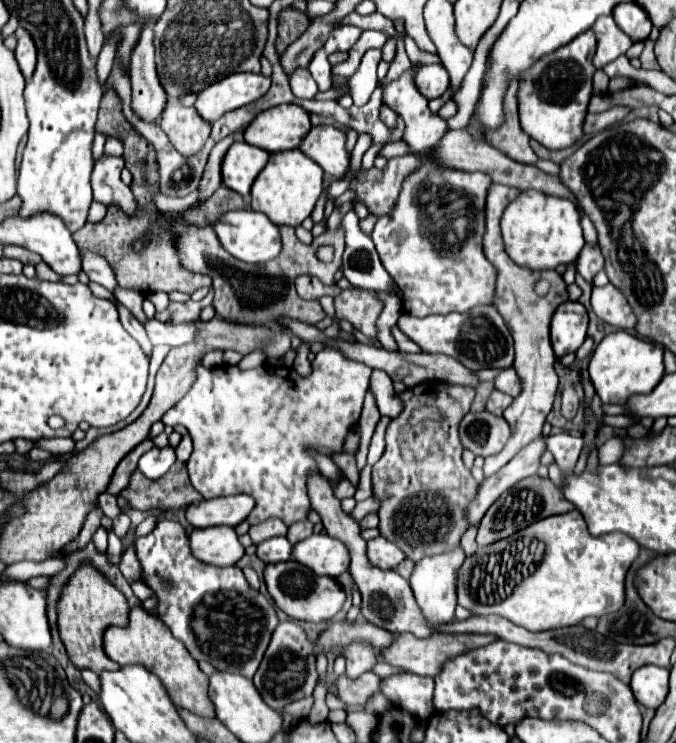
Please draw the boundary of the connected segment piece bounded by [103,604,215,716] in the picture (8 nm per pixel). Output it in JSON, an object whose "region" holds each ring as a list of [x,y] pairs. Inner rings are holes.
{"region":[[[141,604],[131,608],[127,628],[113,626],[105,630],[103,650],[117,664],[131,664],[131,662],[145,664],[161,680],[173,704],[187,708],[189,712],[195,712],[199,716],[215,716],[215,708],[207,696],[207,676],[199,670],[195,658],[191,658],[185,644],[177,640],[171,634],[171,630],[151,612],[147,612]]]}

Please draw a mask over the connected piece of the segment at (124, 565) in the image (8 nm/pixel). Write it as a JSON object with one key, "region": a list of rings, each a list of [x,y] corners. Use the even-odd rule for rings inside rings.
{"region":[[[129,546],[125,552],[123,552],[123,558],[121,558],[121,564],[119,564],[123,576],[131,582],[131,580],[139,580],[141,578],[141,566],[139,566],[139,560],[135,556],[135,548]]]}

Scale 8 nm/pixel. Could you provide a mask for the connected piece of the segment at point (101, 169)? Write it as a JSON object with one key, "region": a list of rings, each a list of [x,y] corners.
{"region":[[[103,154],[93,168],[91,176],[91,186],[93,186],[93,198],[97,202],[103,202],[105,206],[117,204],[121,206],[127,214],[135,214],[137,202],[133,200],[133,194],[129,186],[121,182],[121,170],[125,162],[123,158]]]}

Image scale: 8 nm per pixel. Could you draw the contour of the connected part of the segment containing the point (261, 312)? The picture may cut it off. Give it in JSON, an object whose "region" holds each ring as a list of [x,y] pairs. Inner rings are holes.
{"region":[[[175,220],[173,230],[177,234],[177,248],[179,248],[181,264],[191,272],[201,272],[201,274],[207,274],[213,278],[213,290],[215,290],[213,308],[227,322],[265,326],[277,318],[291,318],[291,320],[301,320],[305,324],[317,324],[319,320],[323,320],[327,316],[323,312],[319,300],[299,298],[299,294],[295,290],[295,278],[301,274],[315,274],[315,276],[319,276],[319,280],[325,286],[335,284],[335,272],[341,268],[341,256],[343,256],[343,248],[345,248],[343,228],[339,228],[335,232],[325,230],[321,236],[317,236],[313,240],[311,246],[305,246],[297,240],[295,228],[281,226],[279,232],[283,238],[283,250],[275,260],[261,264],[261,266],[243,264],[241,260],[235,260],[219,244],[219,238],[215,236],[215,230],[211,226],[197,228],[197,226],[187,226],[183,220]],[[321,246],[333,246],[335,254],[333,254],[331,262],[321,262],[317,258],[317,250]]]}

